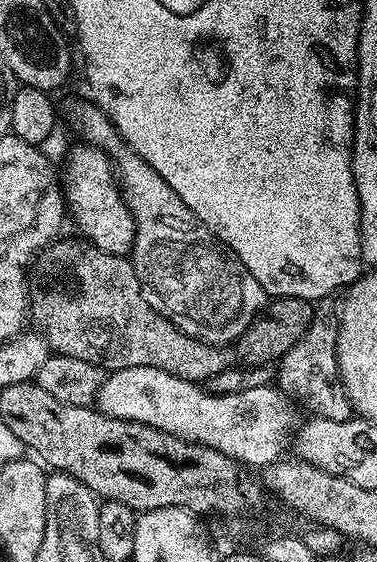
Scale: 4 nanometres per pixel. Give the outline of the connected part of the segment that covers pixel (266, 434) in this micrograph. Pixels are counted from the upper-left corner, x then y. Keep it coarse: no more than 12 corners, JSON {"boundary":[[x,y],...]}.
{"boundary":[[147,366],[96,406],[247,468],[291,449],[299,407],[273,385],[214,394]]}

